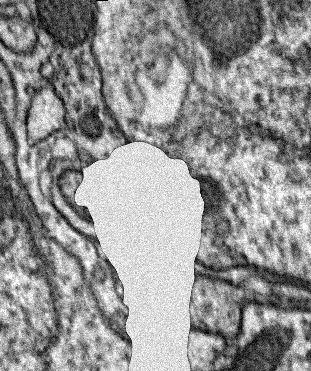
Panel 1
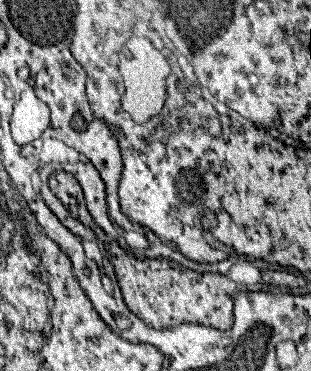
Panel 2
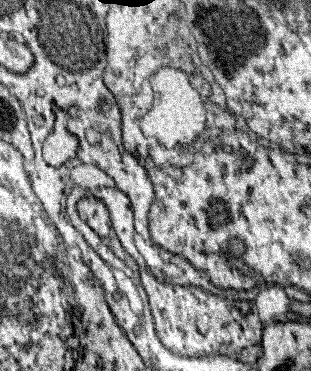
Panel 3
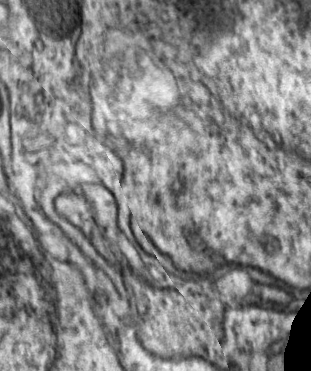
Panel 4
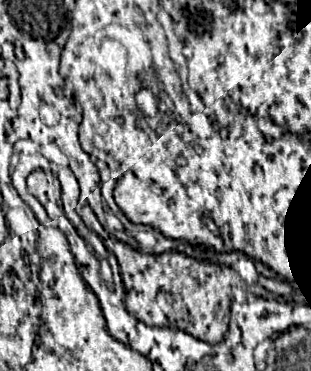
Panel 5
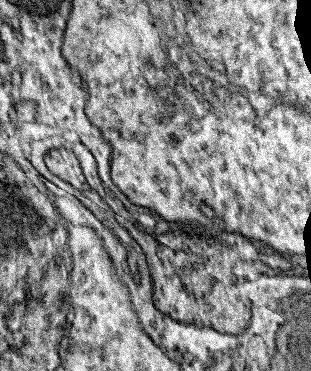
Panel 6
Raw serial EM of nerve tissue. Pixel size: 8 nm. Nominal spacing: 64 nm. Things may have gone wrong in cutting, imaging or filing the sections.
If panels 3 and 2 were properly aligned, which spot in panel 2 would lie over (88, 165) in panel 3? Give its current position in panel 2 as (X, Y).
(58, 138)

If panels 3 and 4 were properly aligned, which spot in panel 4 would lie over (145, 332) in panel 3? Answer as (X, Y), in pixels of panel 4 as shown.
(124, 337)

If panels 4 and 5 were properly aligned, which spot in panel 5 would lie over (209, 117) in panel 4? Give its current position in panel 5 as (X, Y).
(210, 119)

